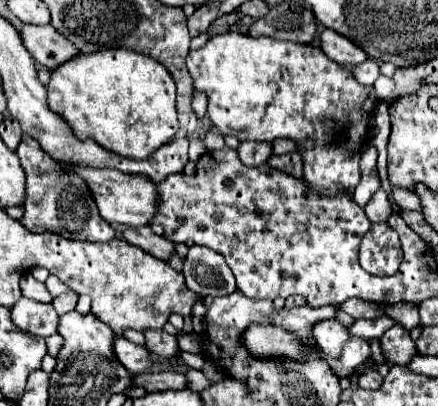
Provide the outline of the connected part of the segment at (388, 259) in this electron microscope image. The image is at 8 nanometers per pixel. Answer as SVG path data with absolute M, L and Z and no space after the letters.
M373 223L361 241L359 263L371 275L395 275L403 261L399 235L389 223Z

